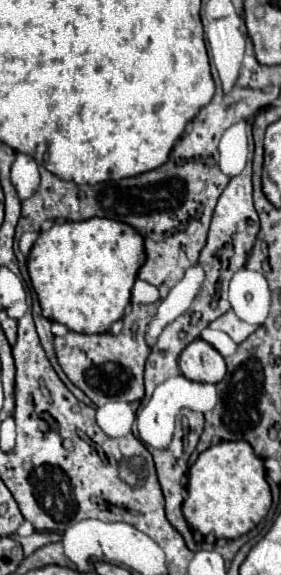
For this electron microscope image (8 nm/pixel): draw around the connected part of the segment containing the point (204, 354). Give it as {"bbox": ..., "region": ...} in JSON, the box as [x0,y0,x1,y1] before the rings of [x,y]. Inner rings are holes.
{"bbox":[179,339,227,383],"region":[[[195,339],[183,349],[179,369],[187,379],[199,383],[219,383],[227,371],[225,359],[203,339]]]}

